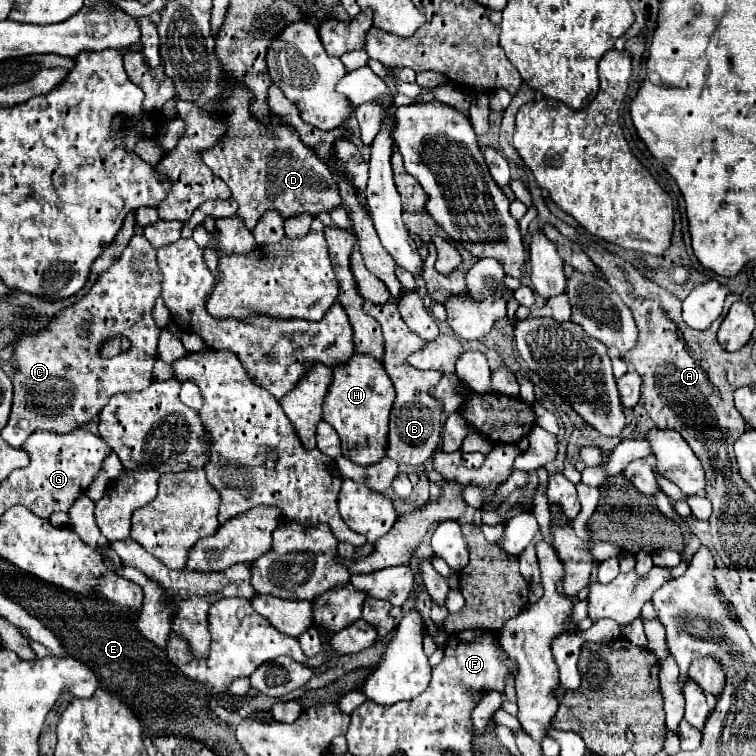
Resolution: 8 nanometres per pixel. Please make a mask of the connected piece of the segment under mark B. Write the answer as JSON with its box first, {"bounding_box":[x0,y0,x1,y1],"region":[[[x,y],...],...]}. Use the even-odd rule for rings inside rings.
{"bounding_box":[365,302,443,466],"region":[[[365,302],[365,312],[369,316],[373,316],[383,330],[383,338],[385,338],[385,354],[383,354],[383,368],[387,370],[397,398],[391,410],[391,420],[389,420],[389,448],[387,448],[387,456],[399,464],[407,464],[407,466],[421,466],[427,458],[431,458],[439,444],[441,444],[441,432],[443,432],[443,406],[441,400],[435,398],[431,394],[429,388],[439,384],[441,374],[437,374],[437,370],[417,370],[413,368],[407,358],[421,350],[425,346],[425,340],[419,338],[415,332],[411,332],[405,322],[401,320],[401,316],[397,314],[397,306],[395,302],[387,302],[387,304],[371,304]]]}

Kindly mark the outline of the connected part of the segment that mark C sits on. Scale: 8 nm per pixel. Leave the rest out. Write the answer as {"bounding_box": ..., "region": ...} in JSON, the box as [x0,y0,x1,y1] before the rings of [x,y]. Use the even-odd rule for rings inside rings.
{"bounding_box":[1,236,161,448],"region":[[[133,236],[121,258],[99,276],[87,296],[65,308],[47,330],[25,336],[15,344],[15,398],[1,438],[21,448],[35,430],[71,432],[97,416],[113,394],[149,388],[159,339],[159,328],[153,322],[153,302],[159,294],[161,272],[157,268],[155,248],[145,236]],[[115,334],[127,336],[131,350],[115,358],[101,358],[100,347]]]}

